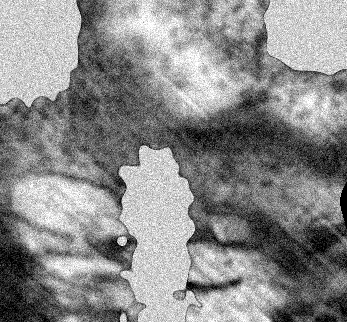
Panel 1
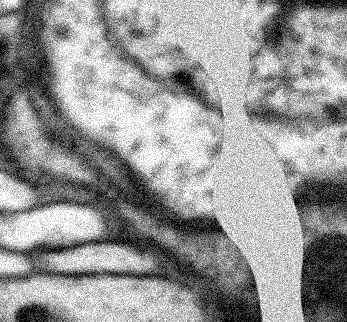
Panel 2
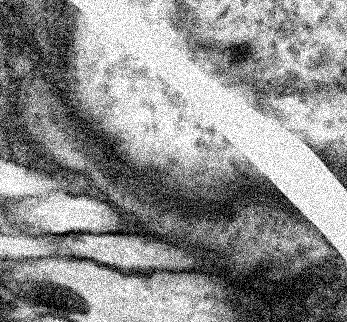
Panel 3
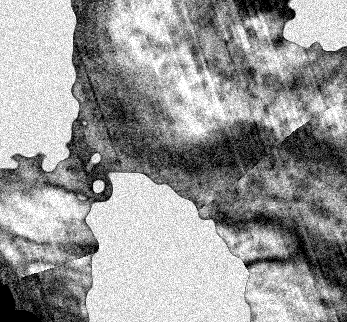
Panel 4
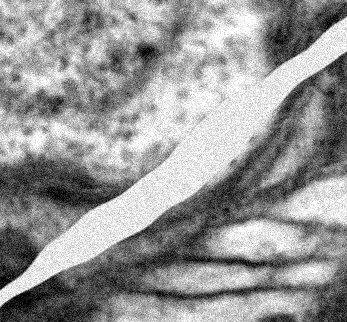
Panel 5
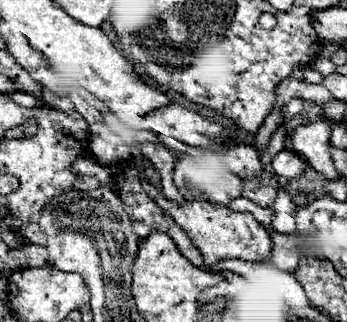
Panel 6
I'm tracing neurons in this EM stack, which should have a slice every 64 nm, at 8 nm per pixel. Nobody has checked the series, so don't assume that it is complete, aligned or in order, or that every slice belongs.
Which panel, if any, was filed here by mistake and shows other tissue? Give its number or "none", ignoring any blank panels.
6

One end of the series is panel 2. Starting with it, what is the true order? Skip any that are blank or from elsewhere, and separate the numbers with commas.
2, 5, 3, 1, 4

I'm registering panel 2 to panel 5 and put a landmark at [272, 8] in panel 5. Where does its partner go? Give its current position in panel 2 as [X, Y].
[49, 33]

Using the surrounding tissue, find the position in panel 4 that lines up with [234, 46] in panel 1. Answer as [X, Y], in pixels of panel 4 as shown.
[225, 78]

